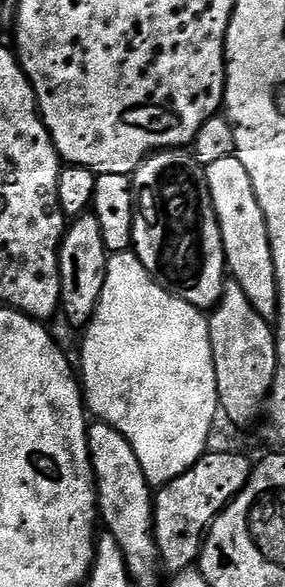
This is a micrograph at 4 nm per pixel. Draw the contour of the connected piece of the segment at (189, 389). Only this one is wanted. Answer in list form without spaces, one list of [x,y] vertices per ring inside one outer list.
[[[133,250],[119,251],[107,258],[104,289],[94,316],[84,328],[80,348],[80,386],[89,414],[116,429],[132,445],[132,453],[136,453],[151,488],[171,483],[207,454],[206,442],[214,418],[220,415],[210,320],[197,307],[154,282]]]

